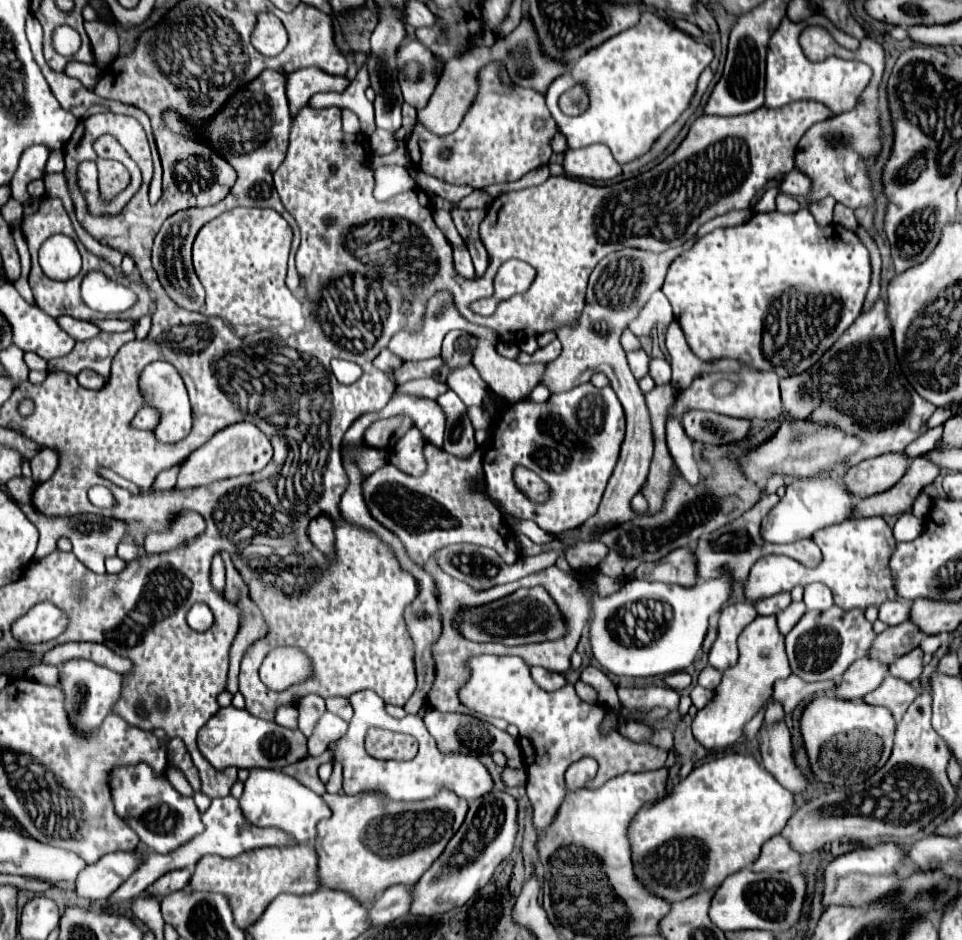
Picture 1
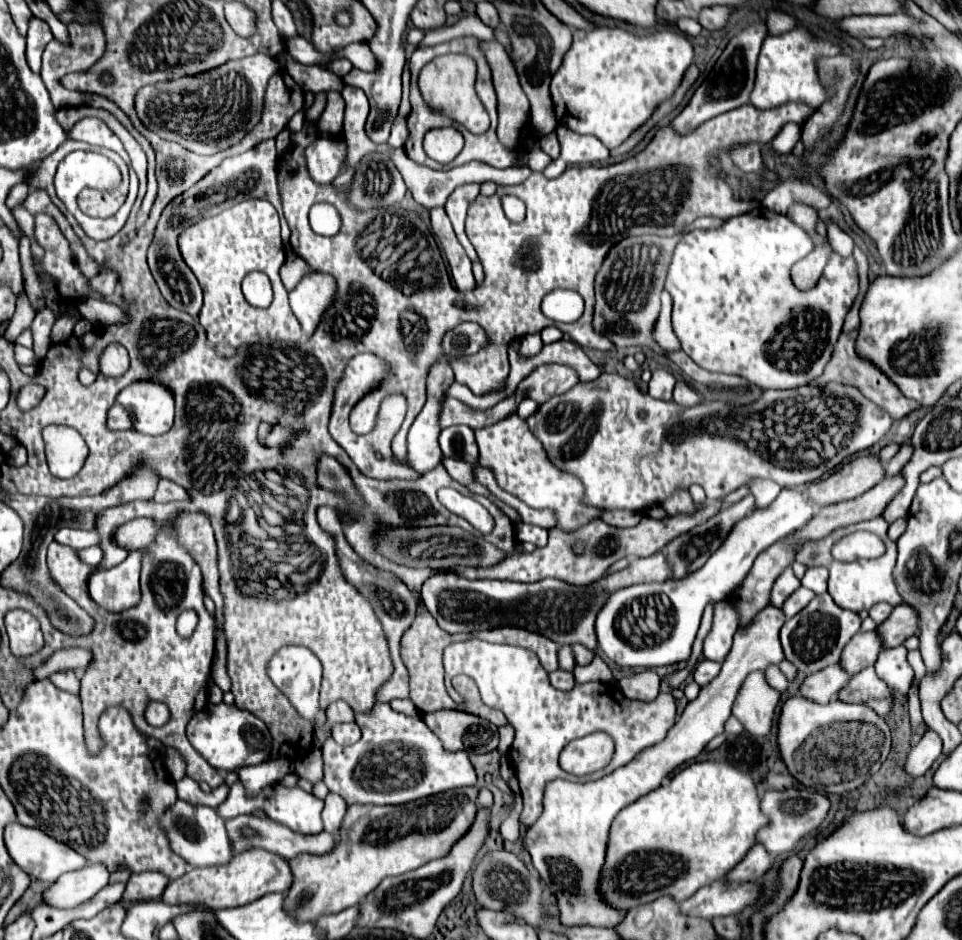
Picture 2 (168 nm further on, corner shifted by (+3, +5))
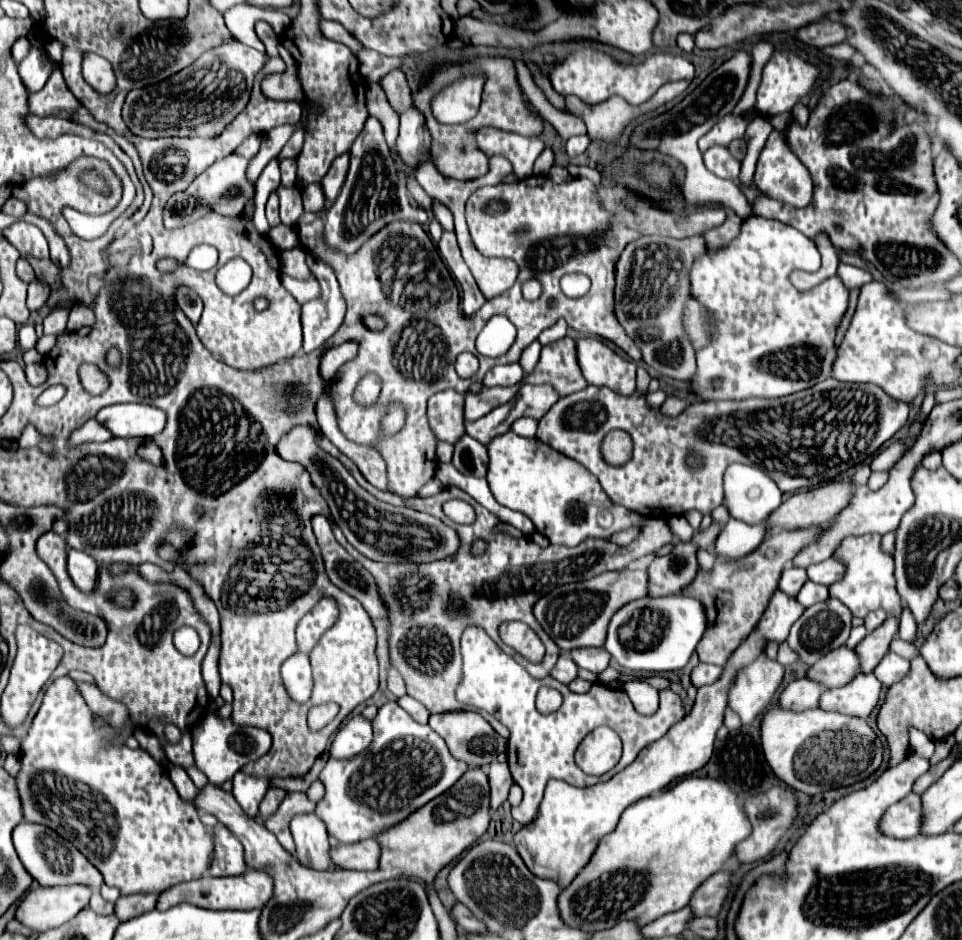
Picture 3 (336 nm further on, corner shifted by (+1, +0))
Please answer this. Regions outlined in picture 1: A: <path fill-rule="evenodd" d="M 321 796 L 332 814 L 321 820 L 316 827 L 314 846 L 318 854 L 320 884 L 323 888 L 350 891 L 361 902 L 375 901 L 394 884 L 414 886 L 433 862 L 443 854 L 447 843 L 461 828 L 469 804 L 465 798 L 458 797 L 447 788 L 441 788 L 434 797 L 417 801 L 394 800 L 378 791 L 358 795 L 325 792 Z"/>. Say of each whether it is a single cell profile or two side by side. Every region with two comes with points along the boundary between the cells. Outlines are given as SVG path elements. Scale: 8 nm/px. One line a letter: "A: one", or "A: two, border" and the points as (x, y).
A: one

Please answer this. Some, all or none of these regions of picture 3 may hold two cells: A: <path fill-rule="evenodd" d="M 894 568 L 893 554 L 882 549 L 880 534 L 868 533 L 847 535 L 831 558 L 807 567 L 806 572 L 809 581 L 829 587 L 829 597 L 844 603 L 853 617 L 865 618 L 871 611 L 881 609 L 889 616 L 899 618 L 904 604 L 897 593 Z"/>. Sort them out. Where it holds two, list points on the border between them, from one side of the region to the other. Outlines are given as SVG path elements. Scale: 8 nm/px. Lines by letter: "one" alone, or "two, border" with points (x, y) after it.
A: two, border (831, 558), (836, 558), (841, 562), (844, 566), (844, 572), (838, 580), (828, 586)

